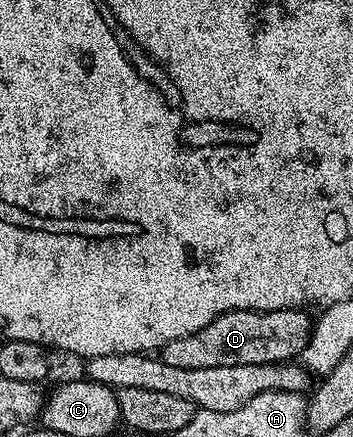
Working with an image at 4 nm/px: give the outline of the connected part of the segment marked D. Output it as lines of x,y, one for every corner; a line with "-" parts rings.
235,309
229,313
218,315
202,331
194,331
194,335
186,335
182,339
174,339
159,350
161,361
170,363
170,367
234,367
235,365
279,365
292,363
300,356
312,334
313,318
307,317
304,309
279,309
259,313
253,309

